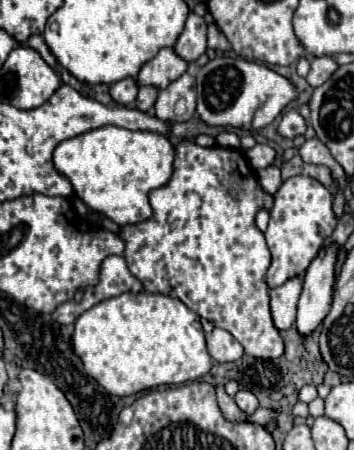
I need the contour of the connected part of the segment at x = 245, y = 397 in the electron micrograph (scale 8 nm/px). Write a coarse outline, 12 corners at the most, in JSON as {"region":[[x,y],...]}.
{"region":[[239,391],[235,403],[247,415],[259,407],[251,391]]}

